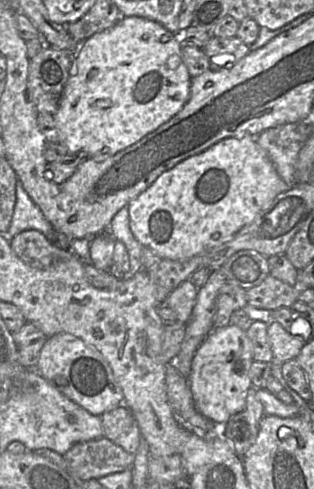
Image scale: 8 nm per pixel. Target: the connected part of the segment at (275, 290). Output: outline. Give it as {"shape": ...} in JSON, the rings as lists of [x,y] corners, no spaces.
{"shape":[[[269,274],[259,285],[246,290],[246,300],[256,308],[275,310],[289,308],[297,300],[298,293],[298,286],[291,286]]]}

